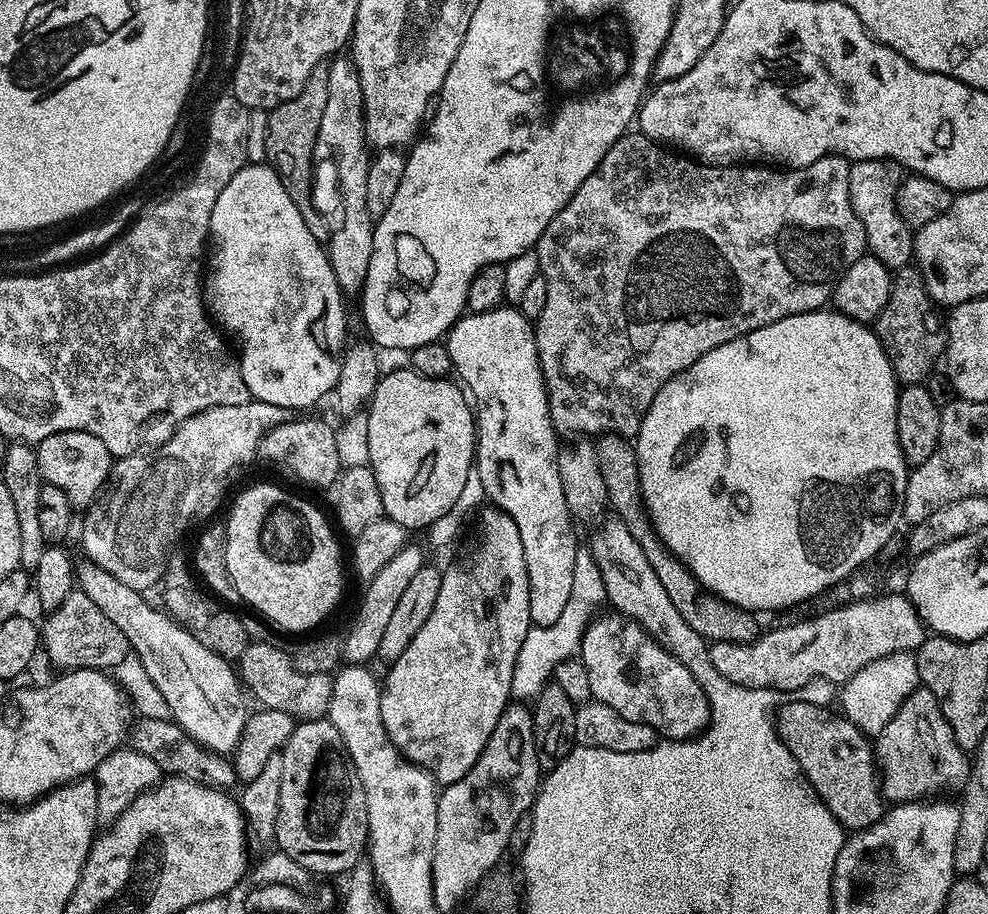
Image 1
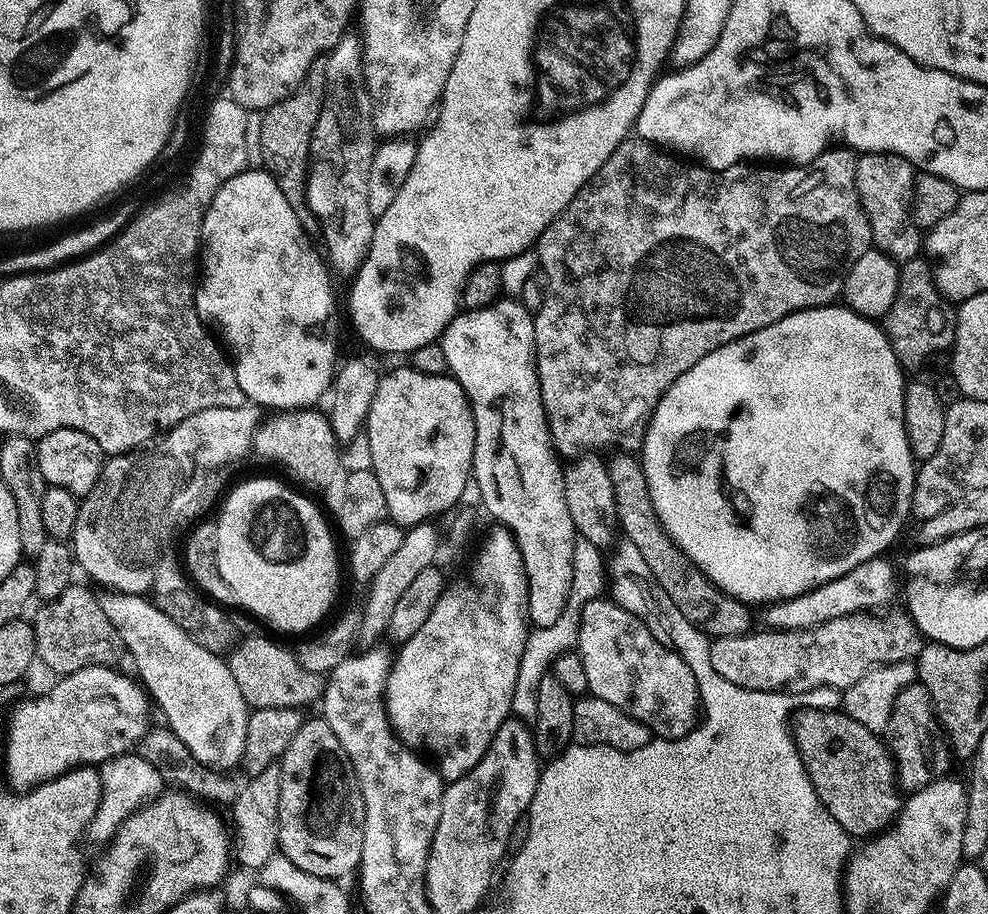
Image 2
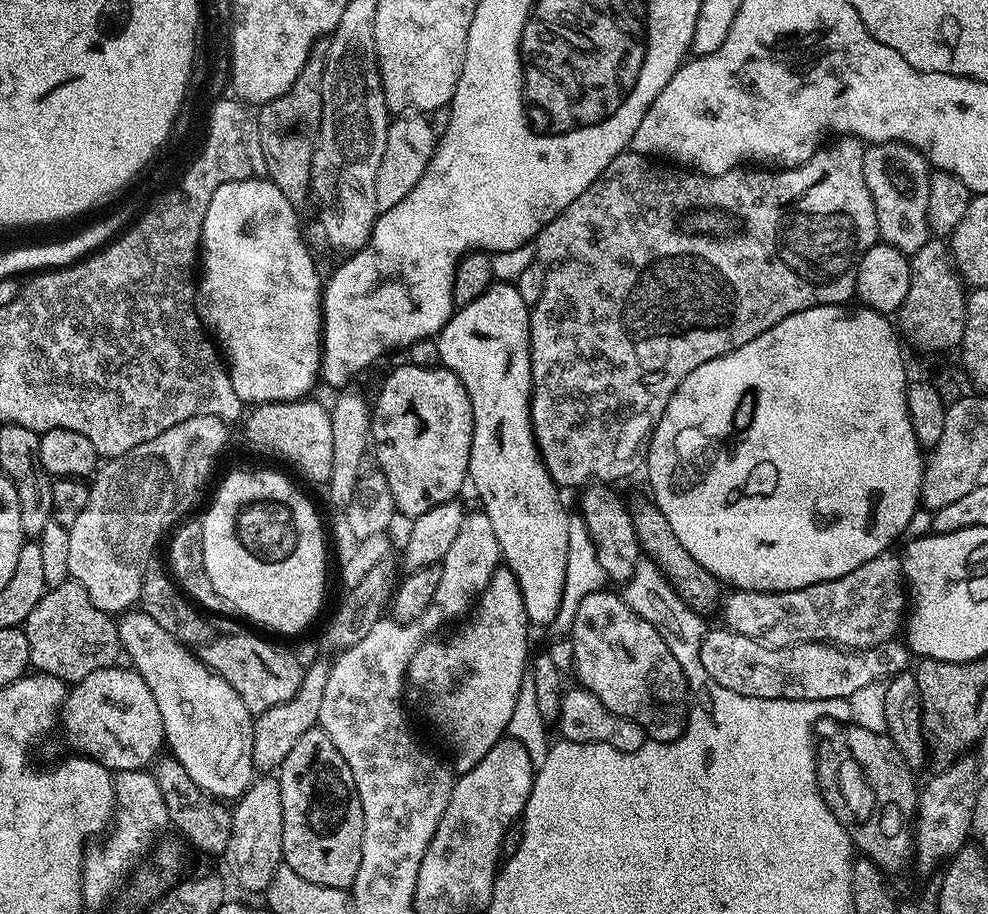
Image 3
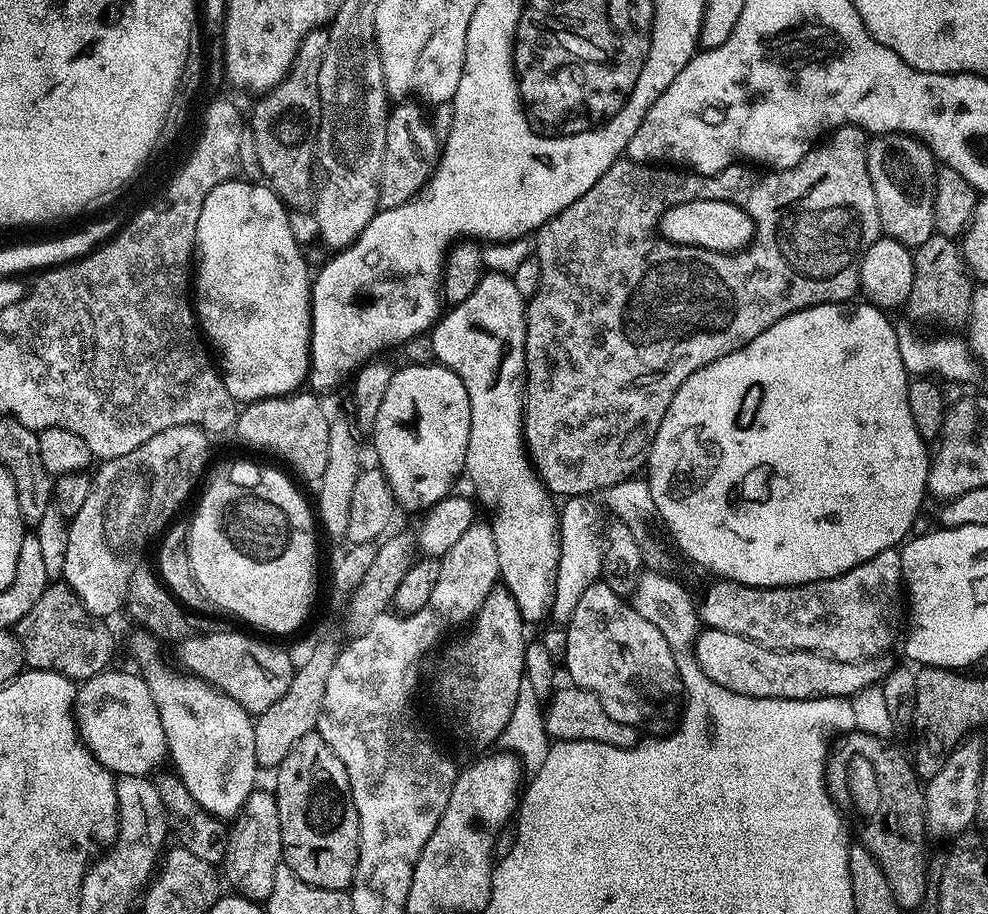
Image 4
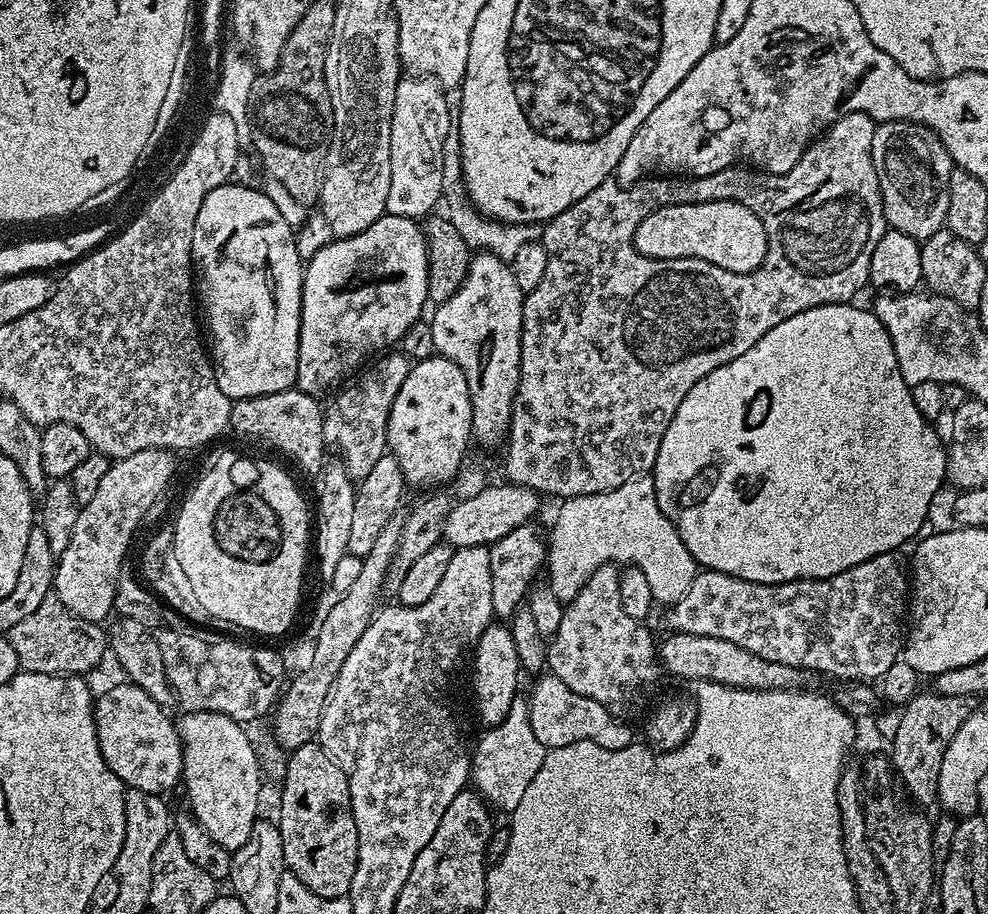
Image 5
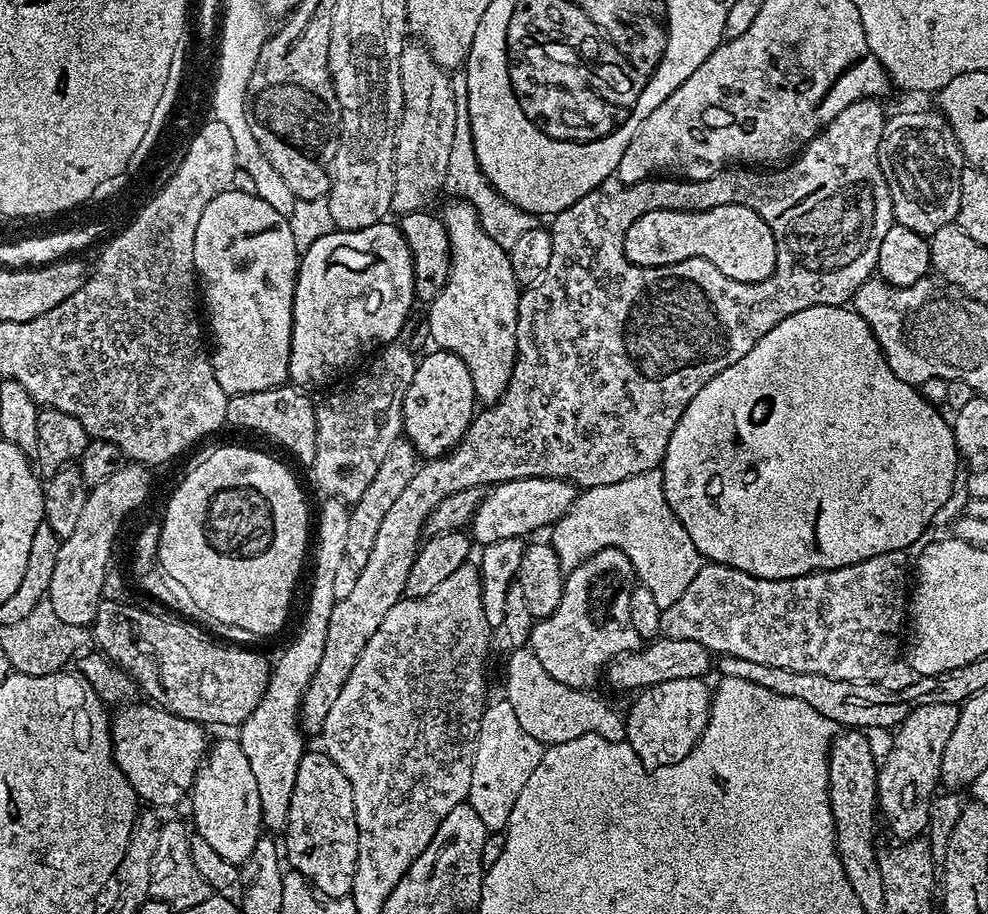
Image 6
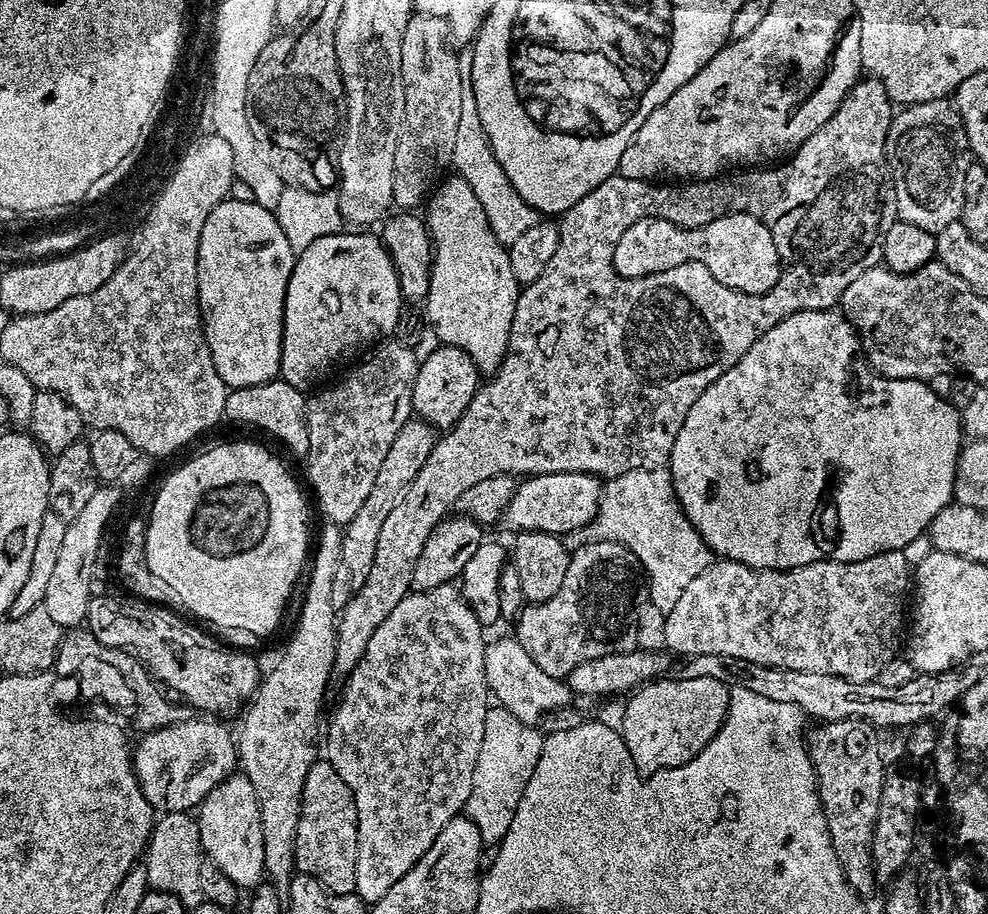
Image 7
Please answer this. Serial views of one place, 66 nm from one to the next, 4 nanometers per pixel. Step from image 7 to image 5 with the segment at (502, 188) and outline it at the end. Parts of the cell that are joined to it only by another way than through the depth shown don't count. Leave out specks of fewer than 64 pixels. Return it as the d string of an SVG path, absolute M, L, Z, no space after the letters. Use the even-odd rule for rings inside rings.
M449 134L446 138L446 146L442 154L442 190L444 194L436 203L435 211L442 218L446 218L446 222L450 222L450 226L454 226L454 230L458 230L458 234L462 234L469 249L475 250L477 253L489 252L499 260L511 262L514 254L518 254L518 250L522 250L522 246L528 246L535 240L543 241L544 224L501 224L500 221L491 219L478 211L476 205L469 200L468 194L464 190L460 166L460 138L456 134Z

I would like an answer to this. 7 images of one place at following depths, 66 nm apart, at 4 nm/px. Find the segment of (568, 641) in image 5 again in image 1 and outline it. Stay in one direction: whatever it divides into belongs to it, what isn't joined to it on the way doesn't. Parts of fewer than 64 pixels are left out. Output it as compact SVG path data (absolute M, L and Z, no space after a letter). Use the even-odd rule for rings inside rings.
M615 610L609 613L593 619L580 643L578 656L589 675L591 699L610 706L610 710L618 710L622 718L649 724L669 740L699 736L706 727L705 722L712 719L712 711L694 674L660 641L653 640L644 625ZM691 716L696 721L688 720Z

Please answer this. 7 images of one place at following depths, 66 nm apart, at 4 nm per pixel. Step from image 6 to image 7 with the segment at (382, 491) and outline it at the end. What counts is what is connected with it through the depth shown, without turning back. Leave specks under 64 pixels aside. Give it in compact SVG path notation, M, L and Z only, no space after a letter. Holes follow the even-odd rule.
M410 418L404 423L402 430L398 430L390 450L386 450L386 458L382 458L378 478L374 478L374 487L366 497L366 502L362 502L358 514L354 514L354 518L350 518L350 522L342 528L344 537L340 563L346 566L353 585L363 584L366 574L370 574L370 566L374 564L374 550L378 548L378 533L382 531L382 525L386 522L390 510L394 510L398 498L408 489L410 482L414 482L418 470L422 470L437 439L437 433L431 424L419 418Z

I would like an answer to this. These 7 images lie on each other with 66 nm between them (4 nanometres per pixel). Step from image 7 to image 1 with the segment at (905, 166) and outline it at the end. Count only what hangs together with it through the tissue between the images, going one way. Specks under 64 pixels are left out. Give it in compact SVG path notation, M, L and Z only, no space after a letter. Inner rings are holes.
M858 160L850 170L850 202L854 206L854 214L858 214L866 230L867 251L890 270L907 268L914 260L914 232L896 205L896 189L901 179L901 169L891 160Z

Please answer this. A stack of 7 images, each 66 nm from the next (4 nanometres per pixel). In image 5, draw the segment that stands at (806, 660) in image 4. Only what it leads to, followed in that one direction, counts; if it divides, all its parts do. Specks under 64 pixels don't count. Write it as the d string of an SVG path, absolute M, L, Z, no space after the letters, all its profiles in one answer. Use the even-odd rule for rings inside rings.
M672 632L658 644L658 655L663 671L672 676L681 676L684 680L695 682L709 680L715 684L725 684L731 688L753 688L754 690L792 690L802 676L801 669L791 668L782 662L770 662L726 642L722 638L706 638L702 634Z

